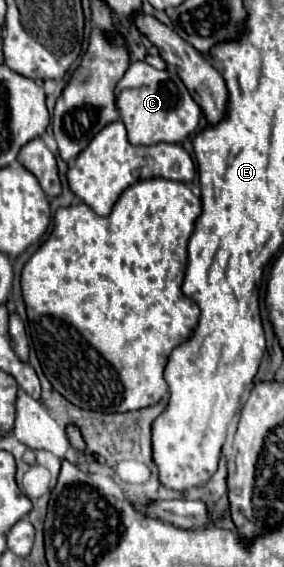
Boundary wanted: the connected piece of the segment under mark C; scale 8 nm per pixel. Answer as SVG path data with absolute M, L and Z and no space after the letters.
M132 62L128 66L124 78L116 86L116 106L128 130L128 140L144 146L160 142L180 144L196 130L202 114L182 80L178 80L178 74L170 70L156 70L146 62Z

